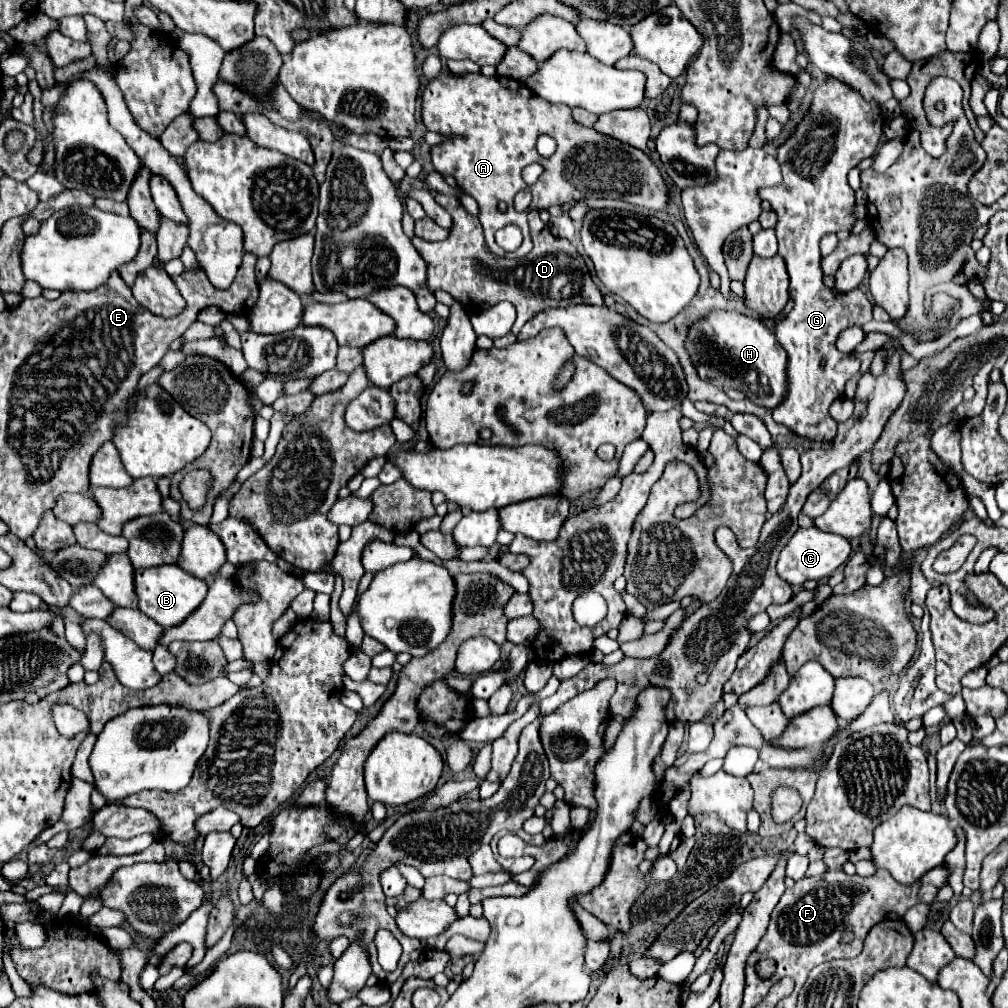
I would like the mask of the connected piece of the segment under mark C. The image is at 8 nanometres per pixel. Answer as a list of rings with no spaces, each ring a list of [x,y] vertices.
[[[816,526],[798,528],[798,532],[790,538],[790,542],[786,544],[786,548],[780,552],[778,574],[788,584],[800,584],[802,586],[806,580],[816,580],[818,582],[822,578],[832,576],[832,572],[848,560],[850,552],[852,552],[850,542],[844,536],[822,532]]]

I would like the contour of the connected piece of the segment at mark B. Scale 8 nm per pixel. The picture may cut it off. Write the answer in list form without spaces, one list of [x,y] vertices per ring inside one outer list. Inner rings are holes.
[[[168,564],[164,568],[136,570],[136,592],[140,596],[140,610],[164,628],[172,628],[182,624],[204,602],[208,584],[184,572],[178,564]]]

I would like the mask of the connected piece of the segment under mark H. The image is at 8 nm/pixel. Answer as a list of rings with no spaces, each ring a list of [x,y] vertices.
[[[736,310],[718,312],[696,322],[686,340],[688,354],[700,372],[700,378],[712,380],[722,388],[734,388],[746,394],[758,406],[776,408],[788,394],[788,356],[784,348],[778,344],[776,336],[756,318],[748,314],[740,314]]]

